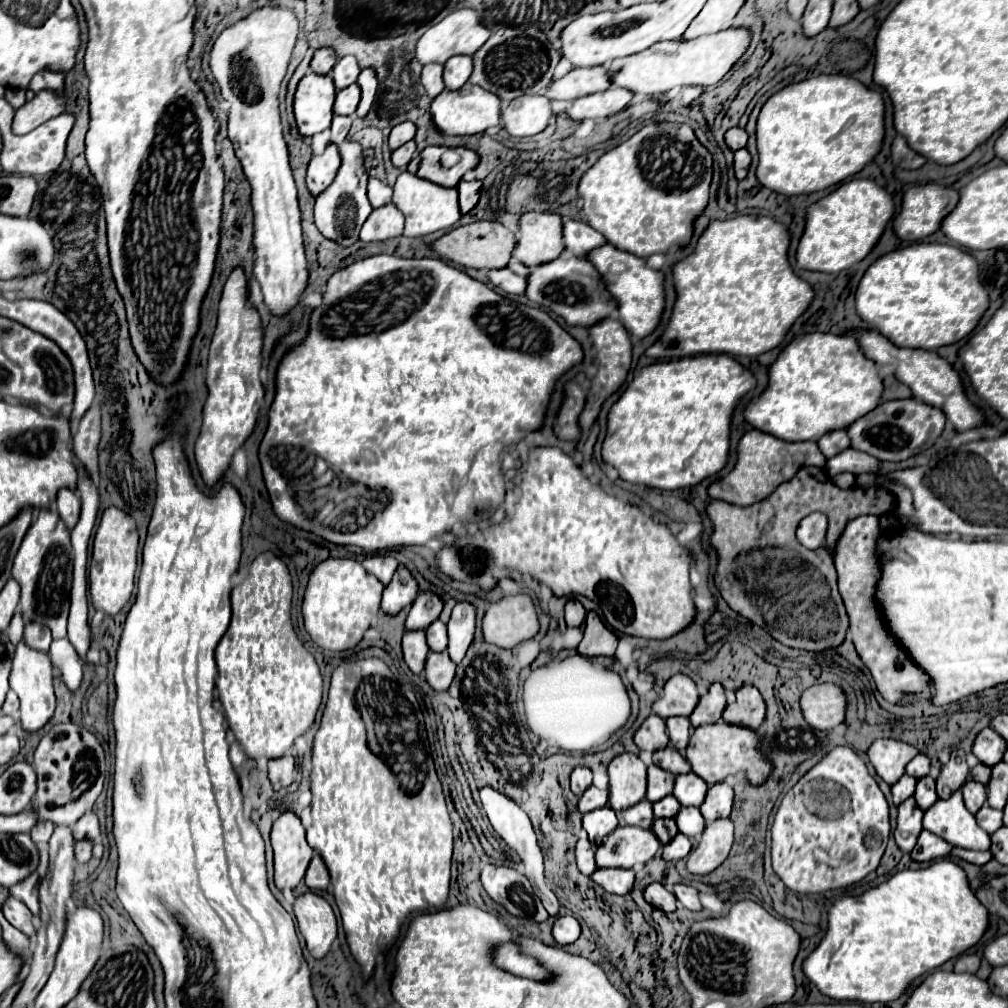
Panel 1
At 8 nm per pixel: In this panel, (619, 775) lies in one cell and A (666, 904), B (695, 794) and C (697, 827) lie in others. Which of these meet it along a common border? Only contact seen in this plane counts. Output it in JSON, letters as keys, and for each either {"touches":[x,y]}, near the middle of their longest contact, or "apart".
{"A":"apart","B":"apart","C":"apart"}

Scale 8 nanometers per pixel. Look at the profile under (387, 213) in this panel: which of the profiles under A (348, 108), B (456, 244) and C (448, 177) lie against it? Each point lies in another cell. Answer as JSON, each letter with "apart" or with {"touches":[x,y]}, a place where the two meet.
{"A":"apart","B":"apart","C":"apart"}

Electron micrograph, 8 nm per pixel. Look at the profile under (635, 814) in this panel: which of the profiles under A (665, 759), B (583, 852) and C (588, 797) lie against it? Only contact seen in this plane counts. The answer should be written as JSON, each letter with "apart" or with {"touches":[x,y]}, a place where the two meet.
{"A":"apart","B":"apart","C":"apart"}

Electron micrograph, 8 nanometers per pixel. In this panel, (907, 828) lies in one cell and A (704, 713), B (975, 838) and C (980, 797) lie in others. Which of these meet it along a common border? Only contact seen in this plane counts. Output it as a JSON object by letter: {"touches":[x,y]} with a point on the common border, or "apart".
{"A":"apart","B":{"touches":[922,821]},"C":"apart"}

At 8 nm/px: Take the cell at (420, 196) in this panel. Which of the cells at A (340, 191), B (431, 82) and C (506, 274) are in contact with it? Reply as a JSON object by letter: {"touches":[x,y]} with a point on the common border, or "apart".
{"A":"apart","B":"apart","C":"apart"}

